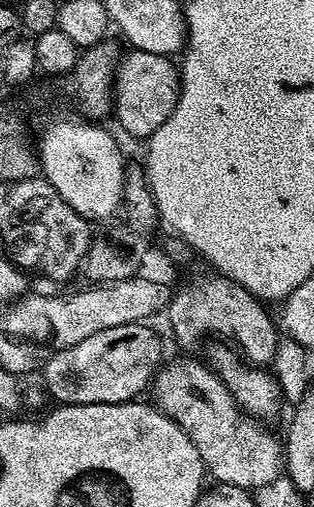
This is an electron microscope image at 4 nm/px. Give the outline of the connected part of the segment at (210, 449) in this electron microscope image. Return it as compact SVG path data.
M177 360L174 364L166 363L151 381L151 392L157 395L156 407L167 418L171 418L195 442L199 458L205 463L205 471L218 484L230 484L240 488L256 490L275 480L283 472L283 444L269 428L264 428L260 419L242 411L236 398L229 392L223 381L204 363L196 364L193 360Z

